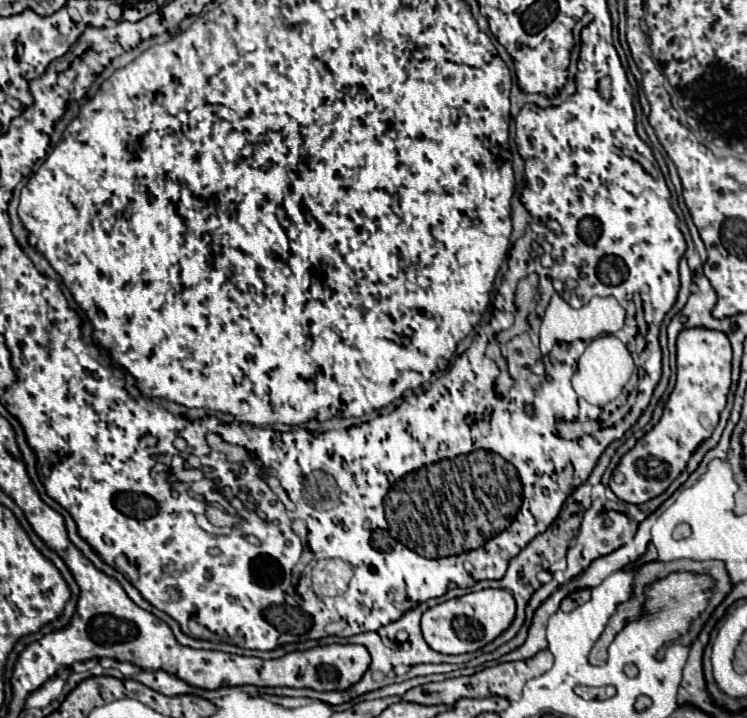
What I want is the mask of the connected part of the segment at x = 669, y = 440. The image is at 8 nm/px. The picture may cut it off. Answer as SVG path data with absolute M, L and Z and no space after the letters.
M687 328L677 338L677 382L657 426L647 432L613 470L609 488L623 502L641 504L661 496L687 468L691 454L711 438L731 386L731 344L723 332Z

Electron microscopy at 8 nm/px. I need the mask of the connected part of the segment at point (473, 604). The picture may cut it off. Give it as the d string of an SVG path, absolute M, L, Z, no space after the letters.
M481 590L429 608L421 618L425 642L441 654L469 654L491 644L515 618L515 602L507 590Z

